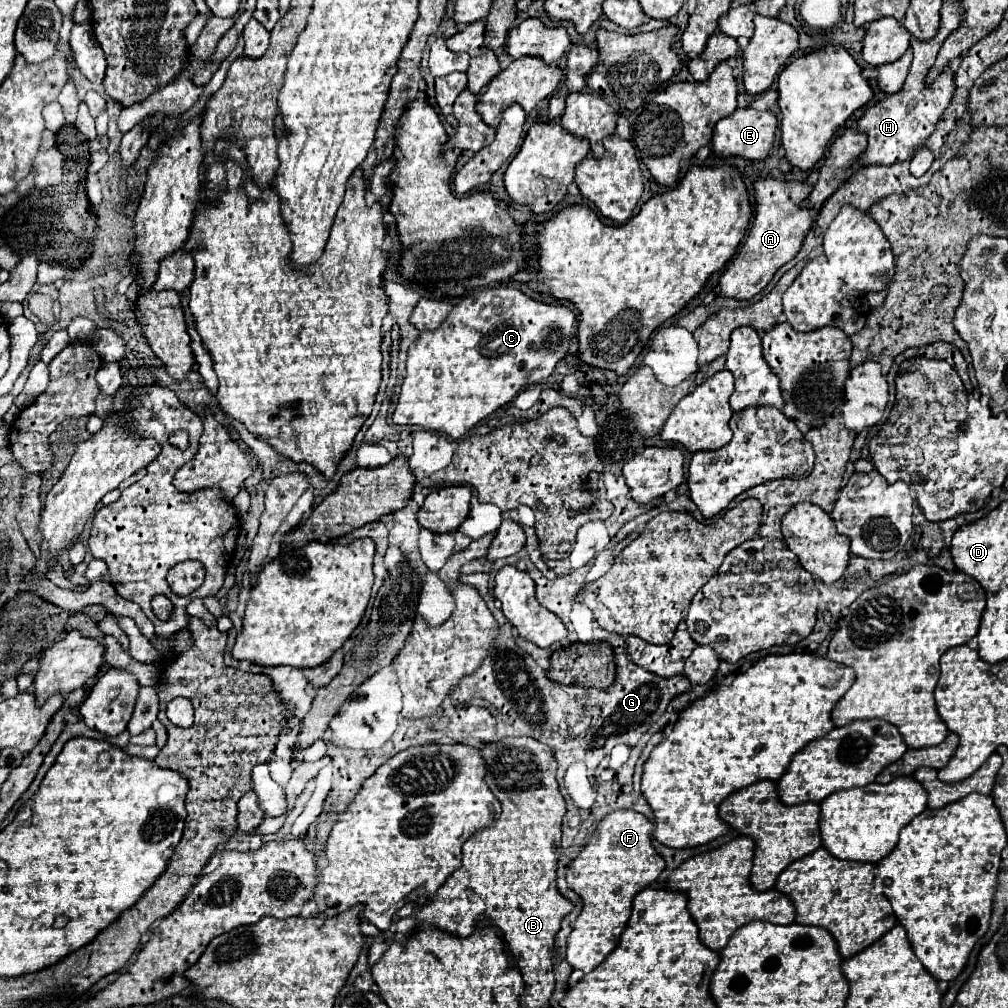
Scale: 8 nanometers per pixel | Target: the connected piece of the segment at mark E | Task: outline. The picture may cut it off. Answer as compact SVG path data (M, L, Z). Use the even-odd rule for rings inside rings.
M752 107L736 109L730 117L724 117L722 121L718 121L712 137L712 151L718 157L744 157L750 161L766 159L774 143L776 127L778 127L778 121L770 111L756 111Z

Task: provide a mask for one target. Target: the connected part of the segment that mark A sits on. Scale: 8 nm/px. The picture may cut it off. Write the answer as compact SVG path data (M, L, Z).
M760 179L754 183L754 221L750 233L740 247L738 255L730 261L728 269L720 277L720 295L732 299L752 299L758 295L774 277L774 273L796 257L802 247L806 231L810 231L818 213L814 209L802 207L802 201L808 199L812 185L808 181L778 181L778 179Z

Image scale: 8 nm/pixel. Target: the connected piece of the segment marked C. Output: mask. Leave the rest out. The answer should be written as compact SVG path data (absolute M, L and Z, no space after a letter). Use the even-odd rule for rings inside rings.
M494 287L494 289L472 291L468 297L464 297L460 301L460 305L454 305L454 309L450 311L450 315L446 317L446 321L442 321L442 325L438 329L434 329L434 331L422 331L420 337L410 345L410 349L408 349L408 361L406 361L406 377L404 377L404 383L402 383L402 389L400 389L400 397L398 397L398 403L396 403L392 421L396 425L418 425L418 427L424 427L424 429L430 429L430 431L440 431L440 433L446 433L448 437L452 437L456 441L466 431L470 431L478 421L482 421L484 417L488 417L490 413L494 413L502 405L510 403L522 389L526 389L528 385L542 383L546 377L550 377L554 373L556 363L568 353L570 339L574 337L574 333L576 333L576 315L568 307L546 305L546 303L534 301L534 299L526 297L522 291L510 289L510 287Z

